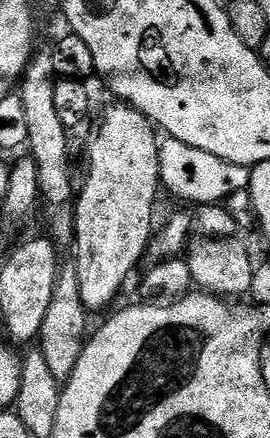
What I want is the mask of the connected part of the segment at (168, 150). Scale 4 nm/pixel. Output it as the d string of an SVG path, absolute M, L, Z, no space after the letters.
M162 138L159 143L159 177L160 186L165 187L185 205L221 205L240 191L248 192L250 168L235 165L231 161L223 161L223 157L215 157L215 153L203 153L203 149L195 149L183 145L183 141Z

